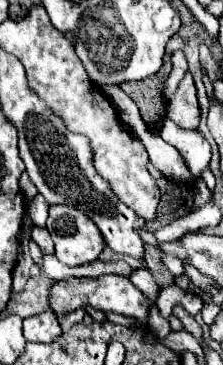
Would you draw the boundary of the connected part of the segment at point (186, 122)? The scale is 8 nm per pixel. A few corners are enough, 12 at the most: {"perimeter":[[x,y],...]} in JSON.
{"perimeter":[[187,72],[167,104],[181,128],[199,126],[201,110],[193,76]]}

